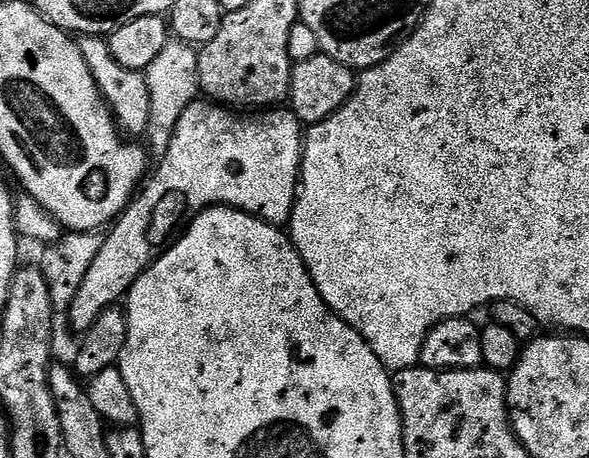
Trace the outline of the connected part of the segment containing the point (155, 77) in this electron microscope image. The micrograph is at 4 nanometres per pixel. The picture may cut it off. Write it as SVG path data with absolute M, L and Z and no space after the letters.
M172 40L167 43L165 52L149 64L145 71L147 87L149 88L149 124L147 125L146 141L151 141L150 149L156 150L156 155L163 155L173 140L173 132L177 128L177 120L200 97L199 88L199 50L187 43Z

